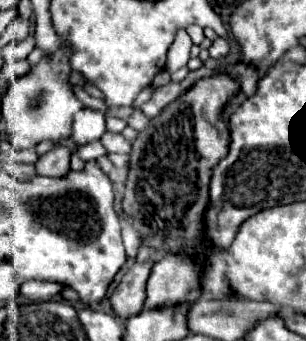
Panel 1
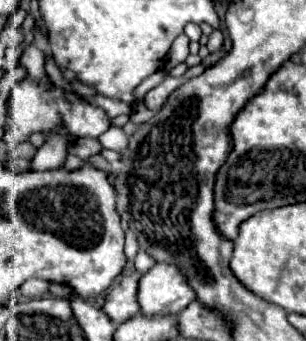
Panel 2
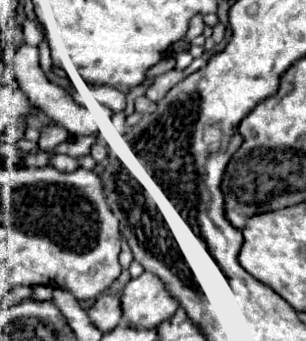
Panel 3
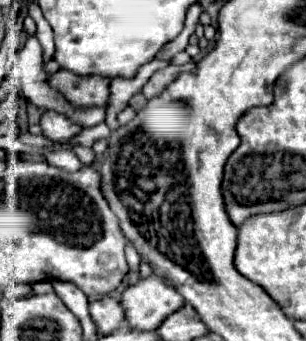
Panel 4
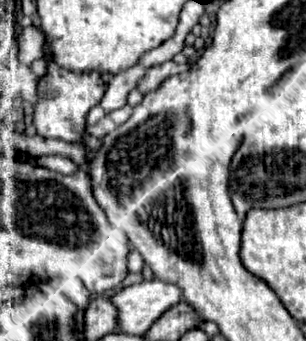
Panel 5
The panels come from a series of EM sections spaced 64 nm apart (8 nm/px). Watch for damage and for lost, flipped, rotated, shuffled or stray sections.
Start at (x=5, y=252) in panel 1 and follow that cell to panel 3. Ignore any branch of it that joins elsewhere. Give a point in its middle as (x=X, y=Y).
(x=8, y=227)

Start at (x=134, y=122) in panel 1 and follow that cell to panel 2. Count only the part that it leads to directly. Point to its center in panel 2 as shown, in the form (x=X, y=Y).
(x=140, y=114)

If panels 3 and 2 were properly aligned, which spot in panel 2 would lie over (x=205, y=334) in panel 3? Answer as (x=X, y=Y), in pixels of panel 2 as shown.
(x=216, y=328)

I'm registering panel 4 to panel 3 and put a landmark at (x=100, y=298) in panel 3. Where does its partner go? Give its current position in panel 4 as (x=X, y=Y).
(x=107, y=294)

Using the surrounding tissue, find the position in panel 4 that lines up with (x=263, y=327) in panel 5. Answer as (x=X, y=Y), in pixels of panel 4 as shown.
(x=260, y=331)

